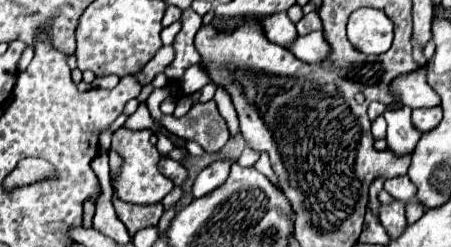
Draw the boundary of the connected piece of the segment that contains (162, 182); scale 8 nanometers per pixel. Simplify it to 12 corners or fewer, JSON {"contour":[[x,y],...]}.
{"contour":[[119,128],[111,148],[123,165],[110,175],[118,197],[161,202],[173,182],[157,168],[149,130]]}

